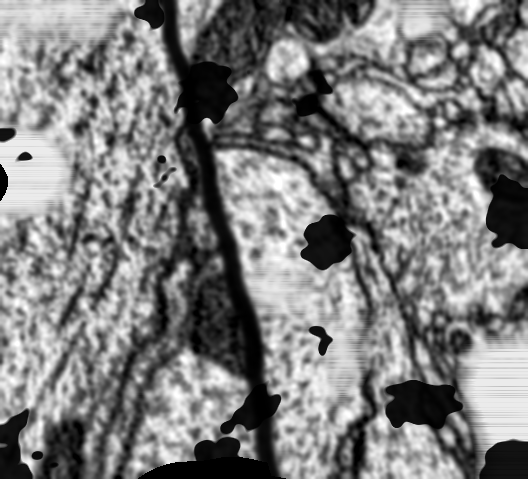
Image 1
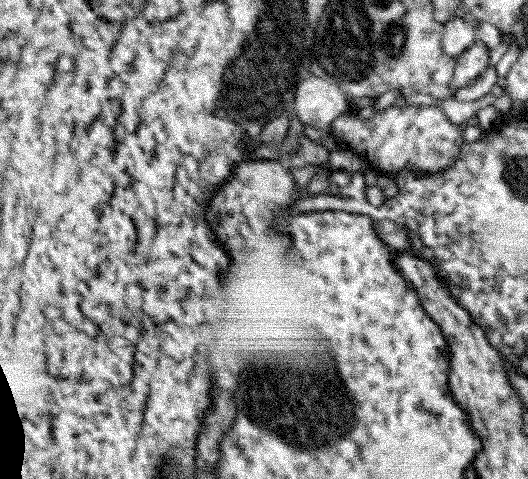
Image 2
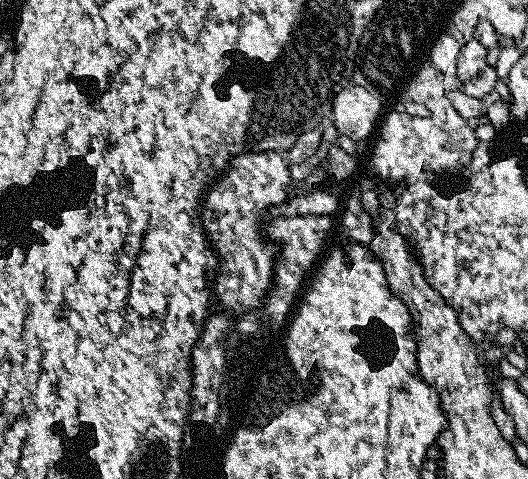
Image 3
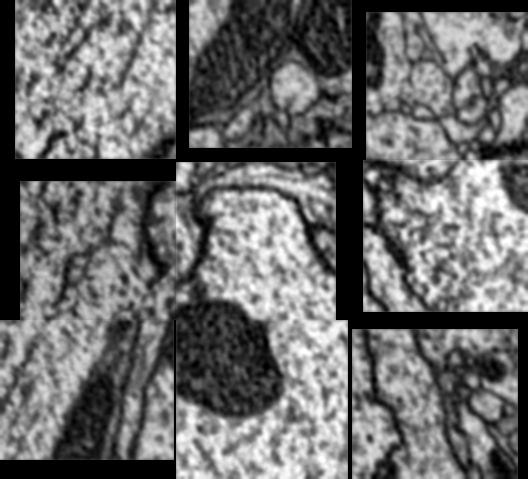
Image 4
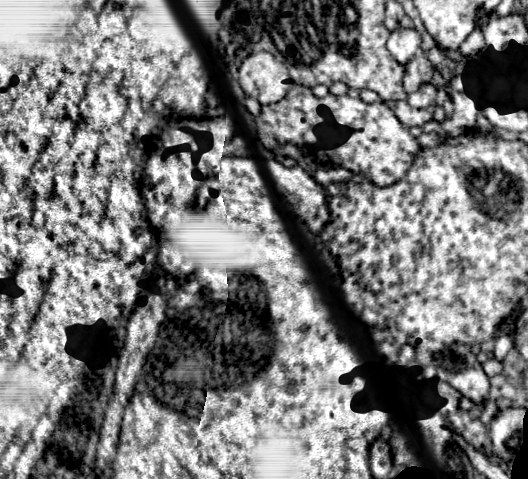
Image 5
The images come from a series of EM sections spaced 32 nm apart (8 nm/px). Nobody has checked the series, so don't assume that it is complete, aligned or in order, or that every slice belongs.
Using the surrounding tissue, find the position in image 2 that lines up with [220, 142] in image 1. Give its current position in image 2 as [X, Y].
[301, 207]

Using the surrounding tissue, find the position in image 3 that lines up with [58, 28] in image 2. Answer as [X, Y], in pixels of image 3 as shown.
[97, 35]

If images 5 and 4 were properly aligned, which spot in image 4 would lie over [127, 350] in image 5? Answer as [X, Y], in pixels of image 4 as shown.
[144, 326]

